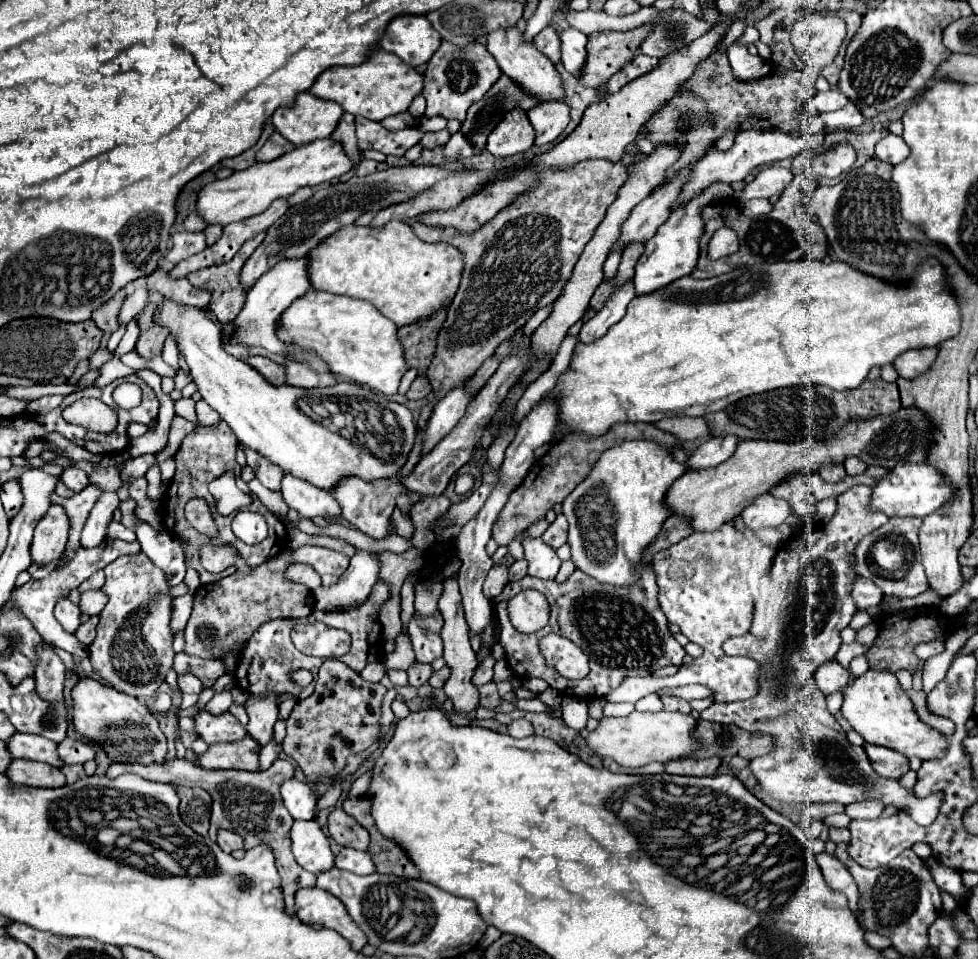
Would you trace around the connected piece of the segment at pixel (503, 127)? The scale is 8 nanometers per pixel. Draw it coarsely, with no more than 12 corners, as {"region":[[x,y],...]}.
{"region":[[513,109],[489,133],[495,157],[525,153],[535,145],[527,111]]}

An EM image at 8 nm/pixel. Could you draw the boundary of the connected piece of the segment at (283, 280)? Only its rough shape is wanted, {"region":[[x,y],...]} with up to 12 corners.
{"region":[[305,257],[281,261],[247,291],[229,345],[287,355],[279,313],[311,289]]}

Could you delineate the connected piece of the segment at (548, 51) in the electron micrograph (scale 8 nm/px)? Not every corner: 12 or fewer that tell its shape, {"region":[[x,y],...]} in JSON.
{"region":[[549,25],[535,35],[535,47],[553,63],[559,57],[559,33]]}

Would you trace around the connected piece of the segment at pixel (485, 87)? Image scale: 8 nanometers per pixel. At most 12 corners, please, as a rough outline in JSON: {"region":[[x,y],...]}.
{"region":[[449,41],[423,71],[425,117],[463,123],[499,79],[479,41]]}

